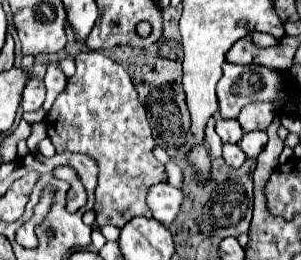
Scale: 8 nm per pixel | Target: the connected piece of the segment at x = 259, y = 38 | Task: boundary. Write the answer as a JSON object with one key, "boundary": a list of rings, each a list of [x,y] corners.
{"boundary":[[[255,30],[250,32],[250,36],[252,40],[255,42],[256,46],[262,48],[275,46],[281,41],[281,38],[275,38],[270,34],[258,32]]]}

